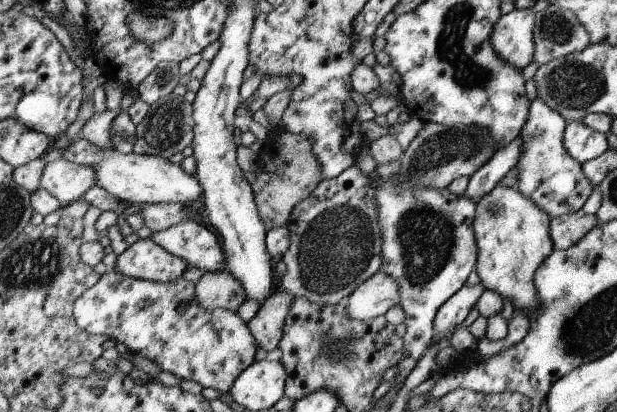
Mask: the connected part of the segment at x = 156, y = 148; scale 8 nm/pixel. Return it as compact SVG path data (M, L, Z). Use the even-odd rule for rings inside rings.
M169 93L149 105L145 117L136 125L132 132L134 137L132 152L169 159L174 153L179 153L185 147L192 145L193 124L192 104L181 96Z

